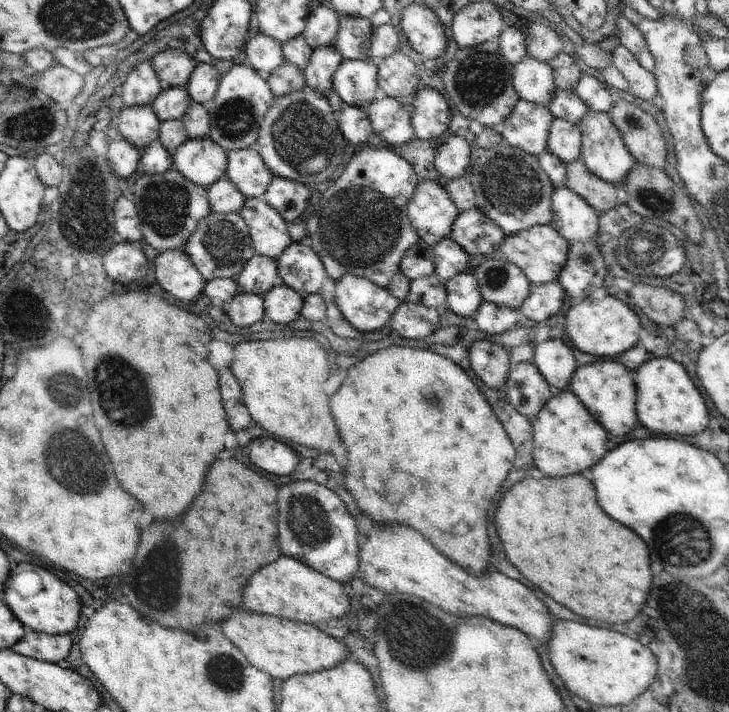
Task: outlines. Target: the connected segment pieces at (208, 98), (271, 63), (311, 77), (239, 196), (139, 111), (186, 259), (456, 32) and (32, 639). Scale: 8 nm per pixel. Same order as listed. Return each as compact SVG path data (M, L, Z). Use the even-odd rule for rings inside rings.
M199 63L186 84L186 90L193 102L209 105L215 96L220 80L222 80L221 75L216 66Z
M259 32L245 44L245 64L267 78L285 62L282 45L278 40Z
M334 45L316 48L304 69L306 85L327 97L328 91L333 88L334 72L343 60Z
M222 177L207 189L211 212L239 212L247 199L228 178Z
M152 104L128 106L128 108L123 108L119 116L119 137L128 140L141 152L159 138L160 127L161 122Z
M183 247L174 248L174 250L166 250L155 258L154 272L156 275L156 282L170 292L174 298L178 300L186 300L186 302L198 302L198 297L204 292L205 284L204 277L194 266L194 262L190 260L190 256L186 254Z
M471 2L452 21L452 38L460 48L497 40L508 26L505 14L494 2Z
M27 629L24 638L11 649L18 654L56 664L67 660L73 641L69 634L51 635Z

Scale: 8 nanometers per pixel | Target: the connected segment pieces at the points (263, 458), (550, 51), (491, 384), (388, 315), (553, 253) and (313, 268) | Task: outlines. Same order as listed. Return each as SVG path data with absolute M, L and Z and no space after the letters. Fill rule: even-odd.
M256 438L250 442L248 446L250 450L250 460L270 472L270 474L280 474L280 476L288 476L294 472L294 468L298 466L298 454L289 446L278 442L278 439L272 438Z
M533 22L525 35L527 54L546 63L564 50L564 42L550 26Z
M490 338L479 339L469 350L470 373L482 380L487 388L502 388L510 371L509 349Z
M346 274L340 280L336 280L333 295L342 316L361 333L382 330L382 327L386 326L394 316L400 304L404 302L404 300L400 302L387 288L382 288L371 280L354 274Z
M546 224L542 226L532 226L532 228L520 230L518 234L508 235L500 245L499 255L503 256L518 266L524 276L528 278L531 285L546 284L554 282L556 276L562 272L568 260L569 242L552 226Z
M292 242L278 258L279 283L296 290L304 299L319 292L328 272L322 258L306 244Z

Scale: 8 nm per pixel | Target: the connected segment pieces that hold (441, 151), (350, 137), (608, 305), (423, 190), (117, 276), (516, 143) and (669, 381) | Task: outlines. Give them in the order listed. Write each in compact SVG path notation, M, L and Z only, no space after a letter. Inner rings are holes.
M448 135L438 149L434 166L450 181L469 173L470 154L470 144L465 136Z
M348 106L336 115L340 132L349 144L364 144L372 136L373 128L366 110L358 106Z
M607 295L599 300L586 297L579 302L568 305L564 315L566 316L564 325L570 342L580 352L590 354L590 356L598 356L598 358L616 356L634 348L642 330L640 311L632 310L616 296Z
M421 180L408 202L407 213L420 240L434 246L450 236L453 222L461 211L438 182Z
M119 241L108 250L102 260L106 274L118 284L140 281L148 270L148 260L140 243Z
M519 99L512 114L502 123L500 132L510 146L539 156L547 148L547 138L554 114L549 106Z
M658 357L631 372L636 382L639 424L666 436L696 436L706 430L710 416L706 402L684 366L672 358Z

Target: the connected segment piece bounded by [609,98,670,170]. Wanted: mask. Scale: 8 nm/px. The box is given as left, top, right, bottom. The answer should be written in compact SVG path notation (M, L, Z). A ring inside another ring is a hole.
M617 98L609 115L637 162L660 170L666 168L666 155L670 152L668 143L657 121L649 113L638 105Z

